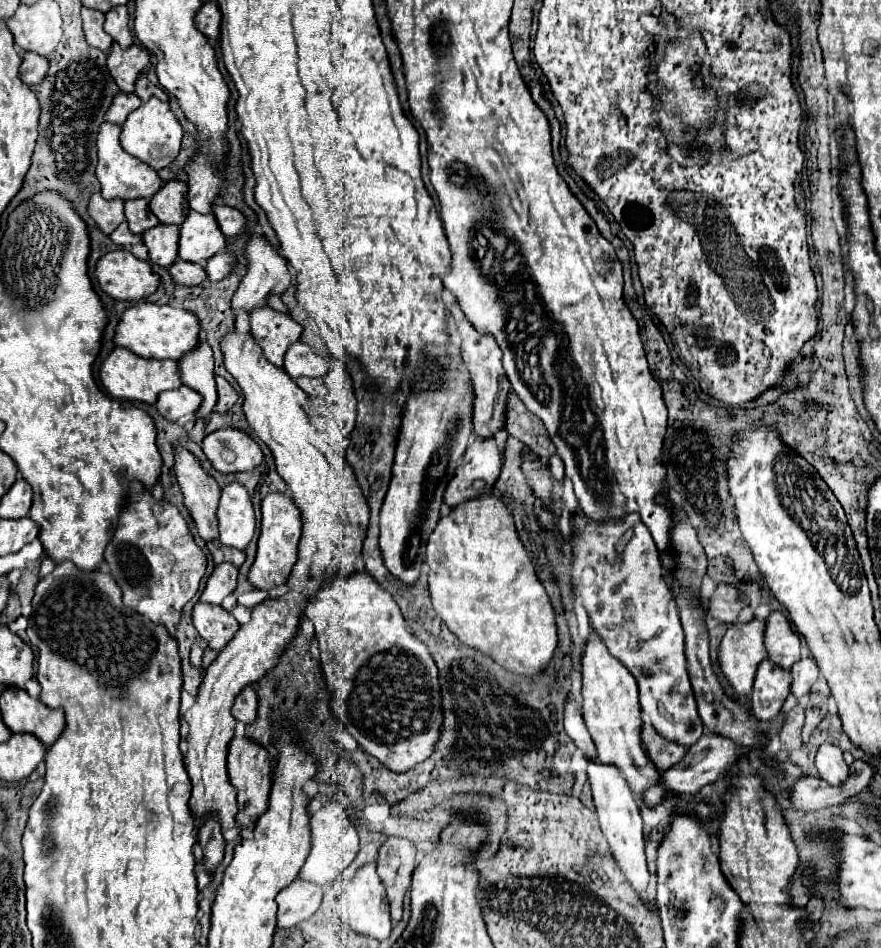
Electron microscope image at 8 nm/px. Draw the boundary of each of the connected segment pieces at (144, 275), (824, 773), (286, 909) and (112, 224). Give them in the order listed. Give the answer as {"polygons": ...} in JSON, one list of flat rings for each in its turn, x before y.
{"polygons":[[[130,251,106,253,96,265,96,279,104,293,118,301,140,301,150,297,160,283,148,261,136,259]],[[822,743,816,753,816,769,824,781,830,785,840,785,844,777,848,775,848,765,842,759,840,747,832,743]],[[296,877,278,897,278,927,290,929,312,917,322,903,324,889,316,883]],[[100,193,92,195,90,205,88,205,88,213,92,215,92,219,98,223,98,227,110,235,122,221,124,221,124,201,116,199,116,201,108,201,104,199]]]}

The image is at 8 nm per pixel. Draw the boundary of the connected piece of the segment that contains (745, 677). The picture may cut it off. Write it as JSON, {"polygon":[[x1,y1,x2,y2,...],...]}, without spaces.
{"polygon":[[752,619,748,623,730,625,720,643,720,669,740,695,750,695,756,667,768,657,764,647,764,621]]}

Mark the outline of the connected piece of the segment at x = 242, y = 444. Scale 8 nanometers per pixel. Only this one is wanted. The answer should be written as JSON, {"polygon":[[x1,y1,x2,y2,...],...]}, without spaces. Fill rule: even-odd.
{"polygon":[[218,429,202,441,204,455,220,473,244,473,264,461,260,445,240,429]]}

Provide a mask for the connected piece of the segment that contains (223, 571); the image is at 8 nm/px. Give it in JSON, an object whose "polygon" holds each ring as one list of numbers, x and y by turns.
{"polygon":[[232,563,218,565,208,579,206,589,202,591,200,601,220,605,224,601,224,597,236,589,236,579,238,579,238,569]]}

